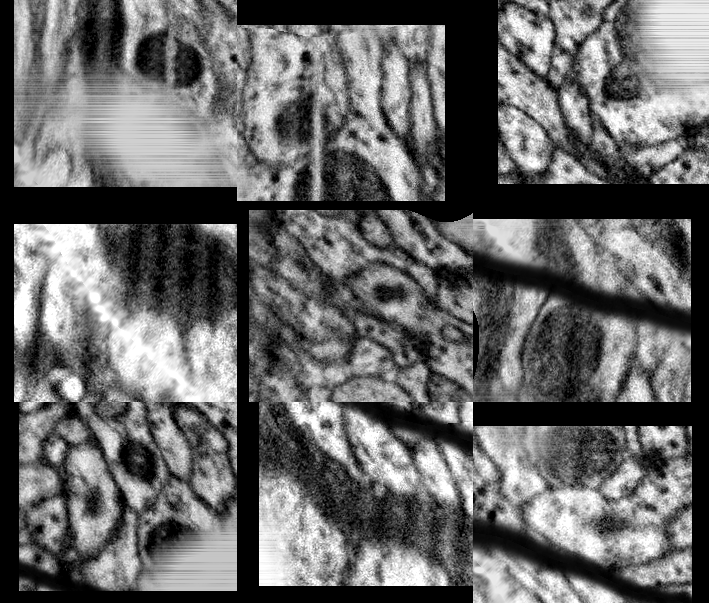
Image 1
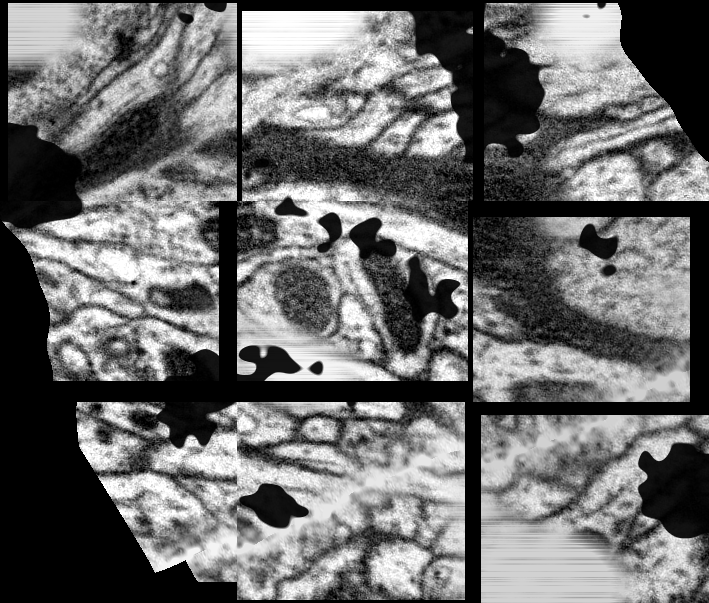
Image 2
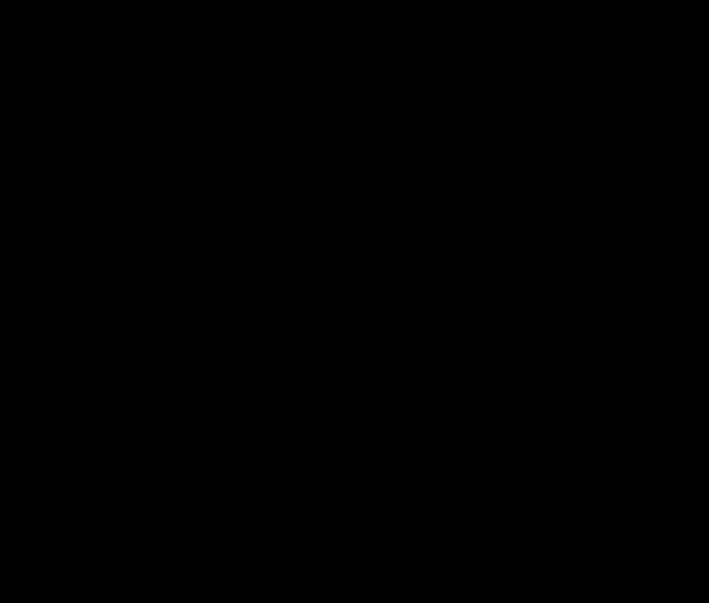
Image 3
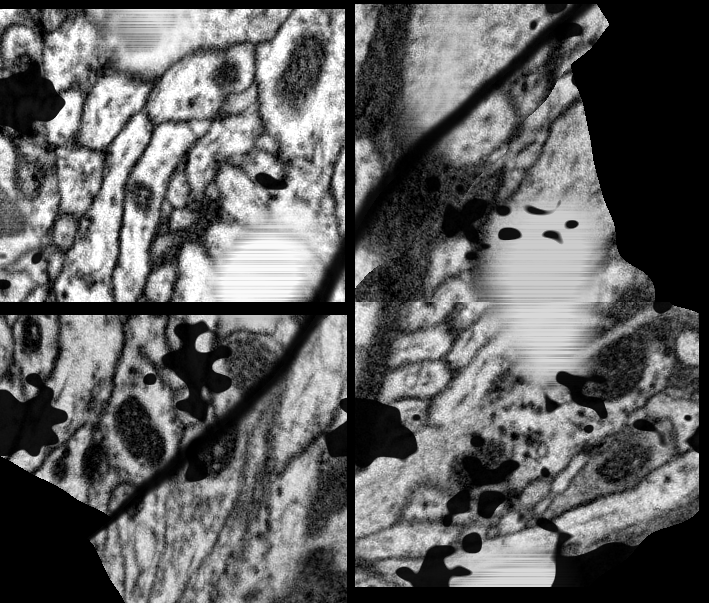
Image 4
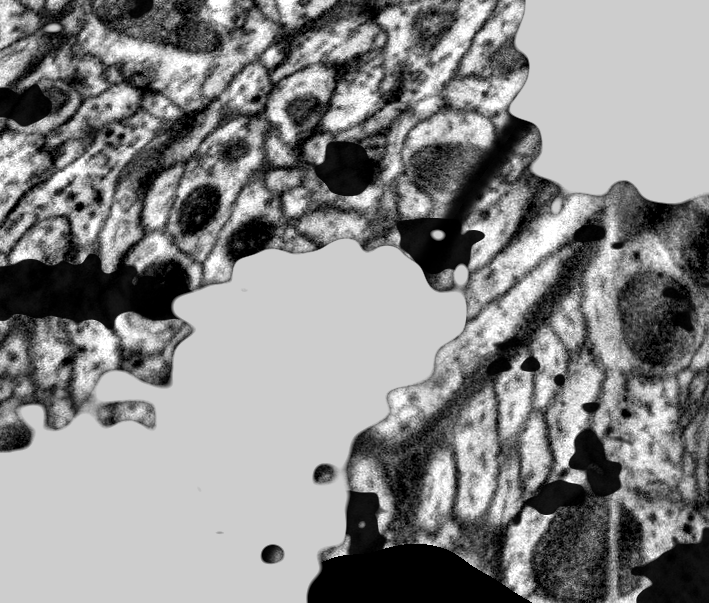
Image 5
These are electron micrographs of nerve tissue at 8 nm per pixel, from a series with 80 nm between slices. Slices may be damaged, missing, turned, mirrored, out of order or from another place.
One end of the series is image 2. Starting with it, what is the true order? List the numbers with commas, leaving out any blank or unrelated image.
2, 4, 1, 5

